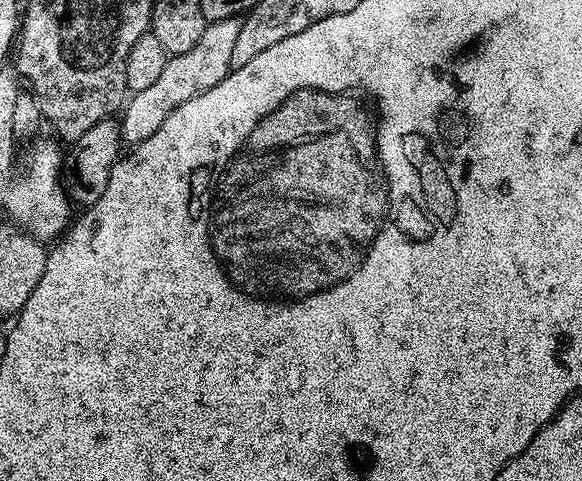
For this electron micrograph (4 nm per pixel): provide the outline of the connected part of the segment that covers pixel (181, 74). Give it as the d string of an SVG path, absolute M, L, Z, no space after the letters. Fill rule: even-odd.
M232 16L206 23L199 42L195 42L195 46L191 46L187 54L168 57L159 78L155 78L151 86L128 97L119 116L121 139L126 145L136 146L147 142L147 138L151 138L151 134L155 134L155 130L159 130L159 126L167 122L171 110L179 110L183 102L191 102L191 98L211 90L211 86L219 86L219 82L229 76L233 71L231 53L239 35L241 21L241 16Z

